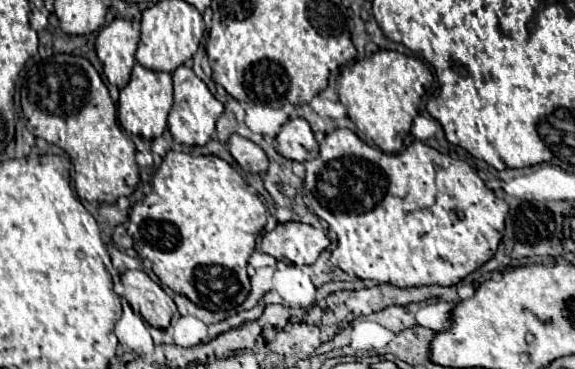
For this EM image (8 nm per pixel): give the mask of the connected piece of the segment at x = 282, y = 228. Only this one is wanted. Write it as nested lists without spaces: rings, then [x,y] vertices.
[[[289,221],[265,233],[261,249],[275,259],[289,259],[295,265],[311,265],[329,247],[329,239],[313,225]]]

